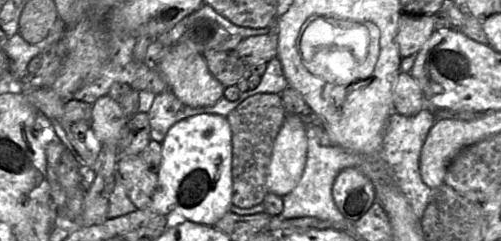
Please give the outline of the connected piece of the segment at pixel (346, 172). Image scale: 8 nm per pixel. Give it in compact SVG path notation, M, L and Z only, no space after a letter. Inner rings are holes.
M349 167L340 171L335 178L332 195L343 216L356 222L375 203L376 188L362 171Z

